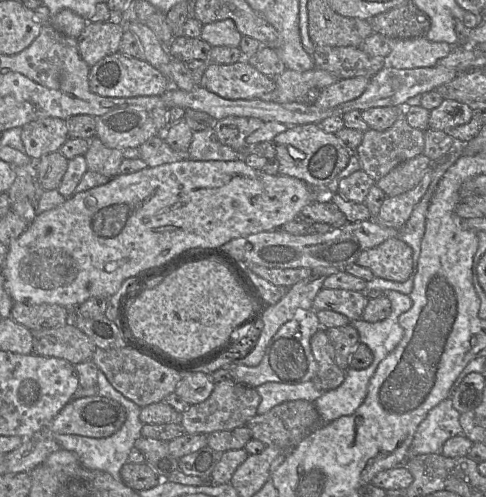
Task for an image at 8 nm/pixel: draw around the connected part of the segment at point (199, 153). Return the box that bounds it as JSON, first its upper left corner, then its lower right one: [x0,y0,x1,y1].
[188,127,242,161]

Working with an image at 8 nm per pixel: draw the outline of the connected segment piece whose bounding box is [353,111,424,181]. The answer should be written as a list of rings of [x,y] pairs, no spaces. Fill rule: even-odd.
[[[401,111],[396,122],[387,130],[376,131],[368,129],[363,133],[361,144],[355,150],[361,170],[375,181],[387,175],[400,163],[412,159],[424,151],[424,131],[411,127]]]

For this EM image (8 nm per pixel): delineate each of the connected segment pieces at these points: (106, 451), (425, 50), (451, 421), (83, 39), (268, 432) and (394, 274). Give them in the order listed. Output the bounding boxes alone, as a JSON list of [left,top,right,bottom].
[[52,368,143,481],[386,37,452,69],[408,398,463,458],[77,18,125,67],[246,400,324,454],[356,237,413,282]]

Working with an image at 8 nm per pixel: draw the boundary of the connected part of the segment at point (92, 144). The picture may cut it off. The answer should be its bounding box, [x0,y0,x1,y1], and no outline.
[84,136,124,178]

